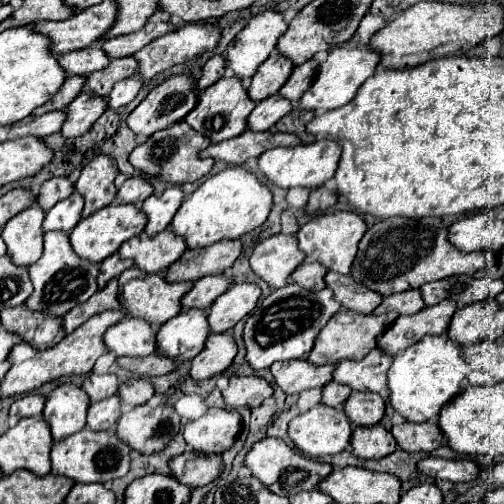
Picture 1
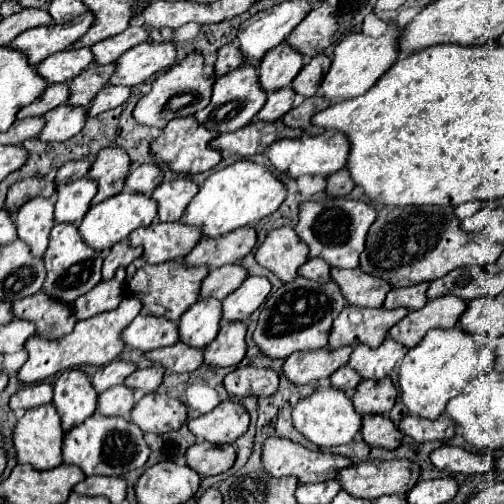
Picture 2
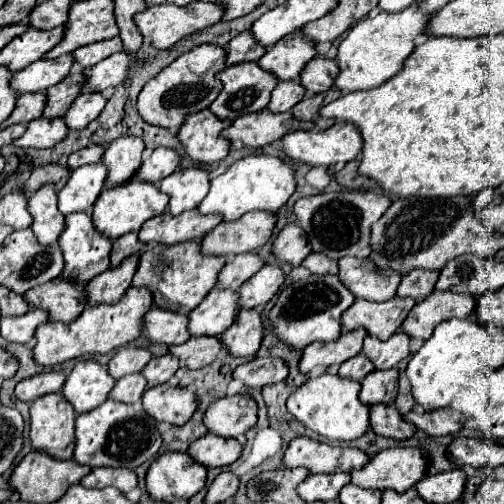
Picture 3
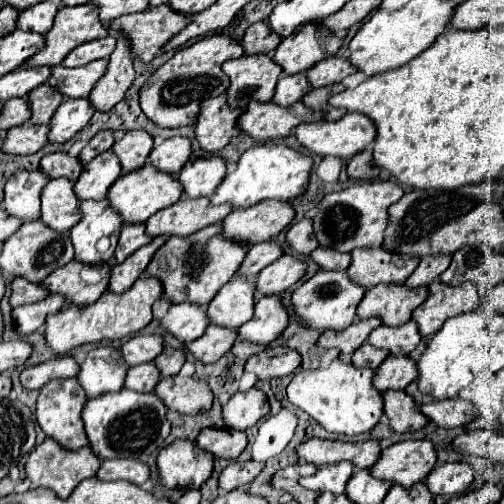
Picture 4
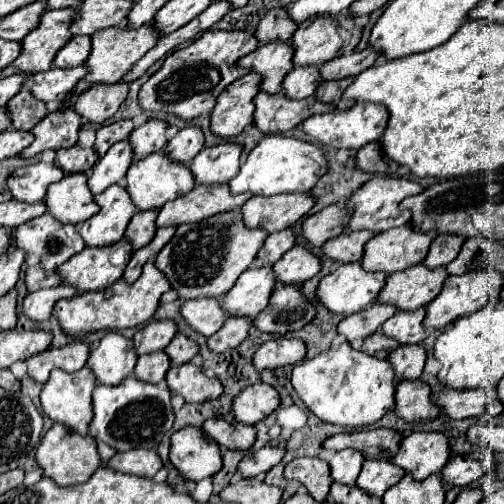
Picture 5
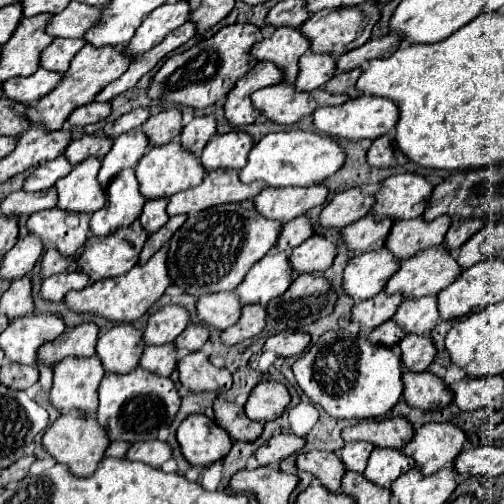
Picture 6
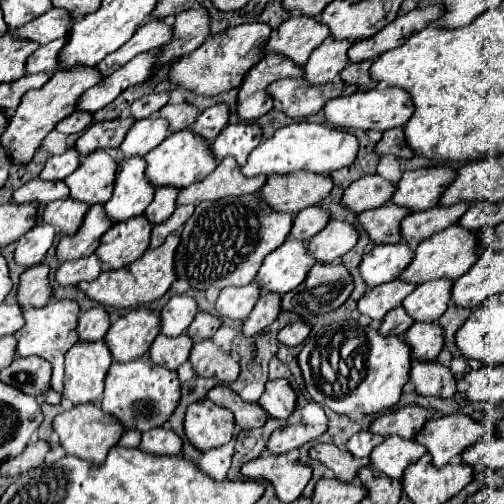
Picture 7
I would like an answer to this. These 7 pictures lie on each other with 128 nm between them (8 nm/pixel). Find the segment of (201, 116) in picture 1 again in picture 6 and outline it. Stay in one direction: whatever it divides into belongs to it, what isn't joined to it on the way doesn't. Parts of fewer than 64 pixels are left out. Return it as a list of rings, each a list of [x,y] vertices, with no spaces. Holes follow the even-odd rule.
[[[276,28],[270,38],[254,44],[250,56],[276,64],[284,74],[284,84],[292,84],[298,76],[298,58],[308,50],[308,40],[296,28]]]

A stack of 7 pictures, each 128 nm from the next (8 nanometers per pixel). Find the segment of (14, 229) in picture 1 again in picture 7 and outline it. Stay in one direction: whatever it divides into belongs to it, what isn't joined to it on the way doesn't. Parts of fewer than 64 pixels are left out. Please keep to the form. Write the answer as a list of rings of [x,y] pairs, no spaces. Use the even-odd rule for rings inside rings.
[[[96,150],[88,158],[82,158],[80,168],[72,172],[64,182],[70,188],[70,198],[88,206],[106,204],[114,188],[116,162],[106,150]]]

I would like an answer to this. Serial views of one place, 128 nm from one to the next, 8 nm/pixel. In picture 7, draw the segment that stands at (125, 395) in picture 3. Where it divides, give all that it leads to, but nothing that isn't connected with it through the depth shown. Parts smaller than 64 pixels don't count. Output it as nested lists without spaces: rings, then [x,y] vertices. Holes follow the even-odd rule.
[[[158,334],[148,350],[148,358],[154,364],[160,364],[168,370],[176,370],[180,364],[184,364],[188,360],[192,344],[194,342],[188,340],[186,334],[176,336],[176,338],[168,338],[168,336]]]

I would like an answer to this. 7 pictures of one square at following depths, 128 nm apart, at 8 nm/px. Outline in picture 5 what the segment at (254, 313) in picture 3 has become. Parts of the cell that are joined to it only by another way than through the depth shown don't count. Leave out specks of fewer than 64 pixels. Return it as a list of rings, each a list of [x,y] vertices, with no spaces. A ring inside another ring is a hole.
[[[280,284],[272,292],[268,306],[252,320],[252,326],[260,332],[284,336],[292,330],[304,328],[314,318],[314,314],[316,310],[300,294],[300,286]]]

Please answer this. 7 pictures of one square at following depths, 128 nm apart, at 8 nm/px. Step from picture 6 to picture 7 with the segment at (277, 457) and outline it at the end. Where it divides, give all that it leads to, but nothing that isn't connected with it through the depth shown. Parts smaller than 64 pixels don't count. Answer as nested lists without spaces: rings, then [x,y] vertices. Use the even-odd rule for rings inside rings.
[[[298,424],[298,426],[278,428],[270,436],[270,440],[266,444],[266,450],[270,454],[286,454],[290,450],[302,448],[310,440],[316,440],[324,430],[326,430],[324,424],[322,426],[304,426],[304,424]]]

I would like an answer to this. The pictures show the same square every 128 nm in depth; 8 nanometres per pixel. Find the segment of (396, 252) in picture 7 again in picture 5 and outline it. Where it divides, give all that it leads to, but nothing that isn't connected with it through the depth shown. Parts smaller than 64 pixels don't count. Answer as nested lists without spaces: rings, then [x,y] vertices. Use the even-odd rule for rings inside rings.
[[[360,262],[344,264],[320,278],[318,300],[332,314],[350,316],[372,304],[384,286],[384,274],[364,272]]]

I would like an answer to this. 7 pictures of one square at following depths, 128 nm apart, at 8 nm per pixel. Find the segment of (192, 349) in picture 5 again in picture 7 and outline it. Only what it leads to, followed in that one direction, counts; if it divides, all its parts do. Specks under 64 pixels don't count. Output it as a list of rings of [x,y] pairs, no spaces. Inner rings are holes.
[[[198,312],[194,322],[188,326],[186,334],[192,338],[192,340],[206,340],[206,338],[212,338],[214,332],[220,328],[220,318],[218,316],[212,316],[212,314],[206,314],[206,312]]]

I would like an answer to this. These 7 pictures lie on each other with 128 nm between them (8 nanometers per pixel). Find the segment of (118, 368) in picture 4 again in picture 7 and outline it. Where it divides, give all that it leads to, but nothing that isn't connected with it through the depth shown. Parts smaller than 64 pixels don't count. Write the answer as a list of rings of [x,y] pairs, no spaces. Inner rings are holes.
[[[138,308],[120,316],[110,326],[102,342],[108,346],[116,362],[132,362],[148,352],[158,330],[160,318],[148,308]]]

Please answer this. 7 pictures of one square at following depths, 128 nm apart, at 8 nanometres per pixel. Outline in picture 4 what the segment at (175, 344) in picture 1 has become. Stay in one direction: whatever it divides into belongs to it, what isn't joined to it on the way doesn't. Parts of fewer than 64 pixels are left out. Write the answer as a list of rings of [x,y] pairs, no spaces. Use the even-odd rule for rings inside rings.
[[[234,276],[224,284],[206,308],[210,324],[222,328],[238,328],[252,316],[254,308],[254,280]]]

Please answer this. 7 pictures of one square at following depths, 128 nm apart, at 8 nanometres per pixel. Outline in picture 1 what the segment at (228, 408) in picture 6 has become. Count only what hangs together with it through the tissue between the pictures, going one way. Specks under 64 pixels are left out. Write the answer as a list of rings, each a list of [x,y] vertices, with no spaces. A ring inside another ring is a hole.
[[[188,450],[174,460],[170,460],[170,474],[180,480],[182,484],[188,484],[192,488],[210,484],[220,472],[222,472],[222,458],[220,456],[208,456],[198,454],[194,450]]]

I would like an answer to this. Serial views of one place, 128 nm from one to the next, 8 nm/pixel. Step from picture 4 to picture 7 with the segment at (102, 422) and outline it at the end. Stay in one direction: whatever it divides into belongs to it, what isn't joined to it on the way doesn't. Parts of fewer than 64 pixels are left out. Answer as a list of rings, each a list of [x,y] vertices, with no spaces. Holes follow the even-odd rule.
[[[142,356],[126,364],[112,362],[104,380],[104,396],[100,408],[104,414],[114,416],[124,430],[148,432],[152,428],[164,426],[164,422],[176,410],[178,402],[180,402],[180,382],[176,372],[156,366],[148,360],[148,356]]]

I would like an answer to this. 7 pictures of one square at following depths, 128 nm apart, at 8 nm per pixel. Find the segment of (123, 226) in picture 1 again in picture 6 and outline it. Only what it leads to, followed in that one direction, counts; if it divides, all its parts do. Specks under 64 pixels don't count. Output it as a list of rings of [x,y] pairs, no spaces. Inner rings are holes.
[[[168,142],[164,146],[156,146],[156,148],[150,148],[142,160],[138,162],[136,166],[136,178],[138,178],[138,184],[140,184],[140,194],[146,198],[146,200],[156,200],[156,198],[170,198],[174,196],[176,192],[182,192],[182,190],[188,190],[188,188],[194,188],[202,182],[204,178],[204,168],[200,164],[200,158],[186,152],[180,142]]]

